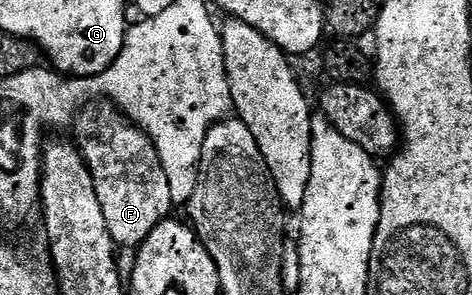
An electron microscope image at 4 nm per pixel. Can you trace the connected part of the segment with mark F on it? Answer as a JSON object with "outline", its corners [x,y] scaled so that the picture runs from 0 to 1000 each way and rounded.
{"outline":[[[222,339],[184,346],[157,390],[155,441],[161,492],[195,583],[203,678],[212,678],[212,719],[220,719],[220,759],[229,759],[244,837],[299,834],[322,773],[354,749],[362,736],[360,708],[373,698],[326,478],[239,346]]]}

